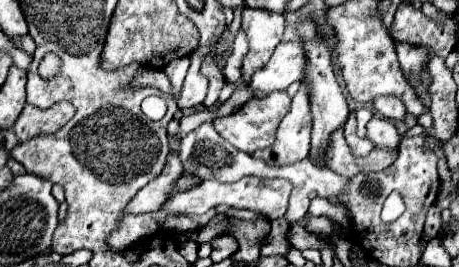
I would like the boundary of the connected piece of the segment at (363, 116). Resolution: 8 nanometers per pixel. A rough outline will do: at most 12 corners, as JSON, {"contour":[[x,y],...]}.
{"contour":[[368,107],[356,111],[358,137],[366,137],[366,123],[372,111]]}

